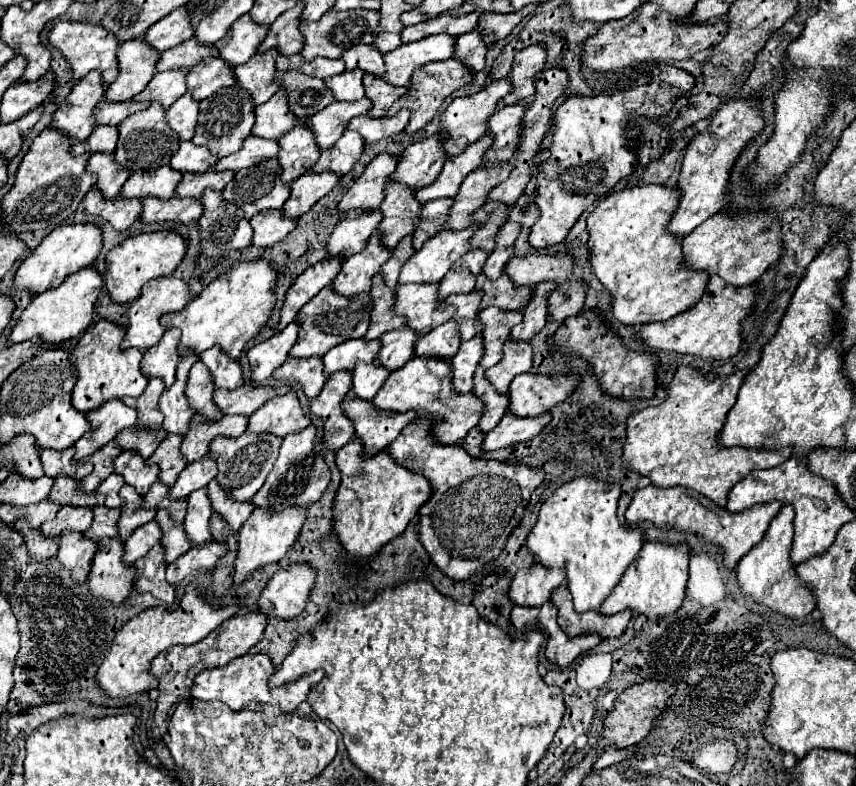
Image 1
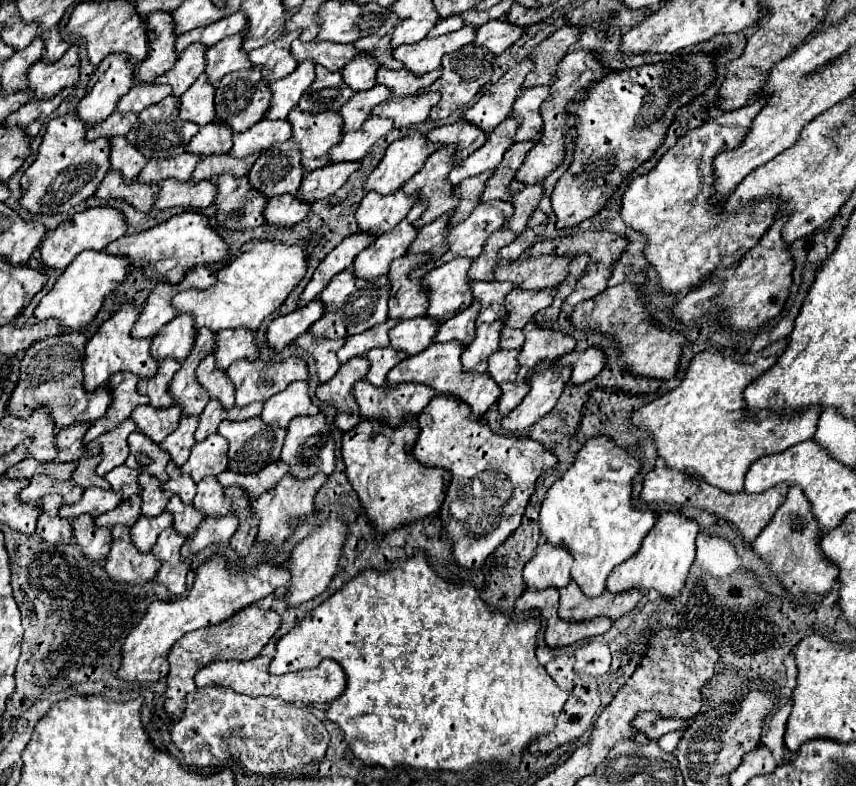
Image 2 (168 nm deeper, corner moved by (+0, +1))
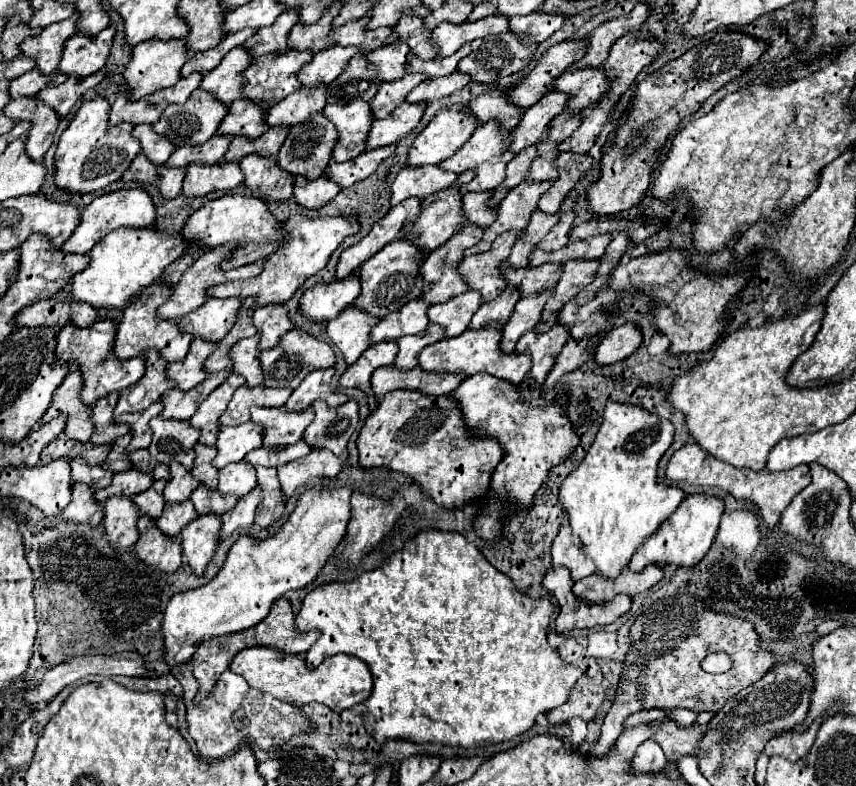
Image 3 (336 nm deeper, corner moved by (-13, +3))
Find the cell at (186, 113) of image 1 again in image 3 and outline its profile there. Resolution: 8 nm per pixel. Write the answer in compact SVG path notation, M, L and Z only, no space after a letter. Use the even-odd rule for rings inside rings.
M235 47L213 71L203 77L201 89L213 93L213 97L221 103L231 105L231 101L241 97L241 85L245 83L243 73L245 69L249 69L249 65L249 53L245 53L245 49L241 47Z

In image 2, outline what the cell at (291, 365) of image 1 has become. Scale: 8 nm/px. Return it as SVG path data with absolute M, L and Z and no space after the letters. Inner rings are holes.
M304 333L304 335L300 335L294 341L294 345L302 347L306 353L310 353L314 357L314 361L316 361L316 373L318 373L320 383L326 383L326 381L330 381L336 375L336 371L340 367L338 359L336 359L336 351L344 345L344 339L314 341L308 333Z

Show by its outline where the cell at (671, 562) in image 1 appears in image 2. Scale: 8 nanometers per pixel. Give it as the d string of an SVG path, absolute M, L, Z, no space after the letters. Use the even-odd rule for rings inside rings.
M664 513L652 527L652 531L644 537L642 547L632 555L628 561L624 561L620 567L616 567L610 577L606 589L618 595L620 591L648 591L656 589L656 593L662 599L674 599L680 595L686 583L686 575L690 571L690 565L694 561L694 541L698 535L698 523L692 519L686 519L678 513Z

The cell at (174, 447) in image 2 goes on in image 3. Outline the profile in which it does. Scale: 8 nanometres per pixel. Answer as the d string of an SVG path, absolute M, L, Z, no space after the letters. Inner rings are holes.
M241 375L229 377L221 387L217 387L197 409L197 413L191 417L191 425L201 431L199 441L205 445L215 445L217 433L219 433L219 417L227 409L233 393L237 387L241 387L245 379Z

